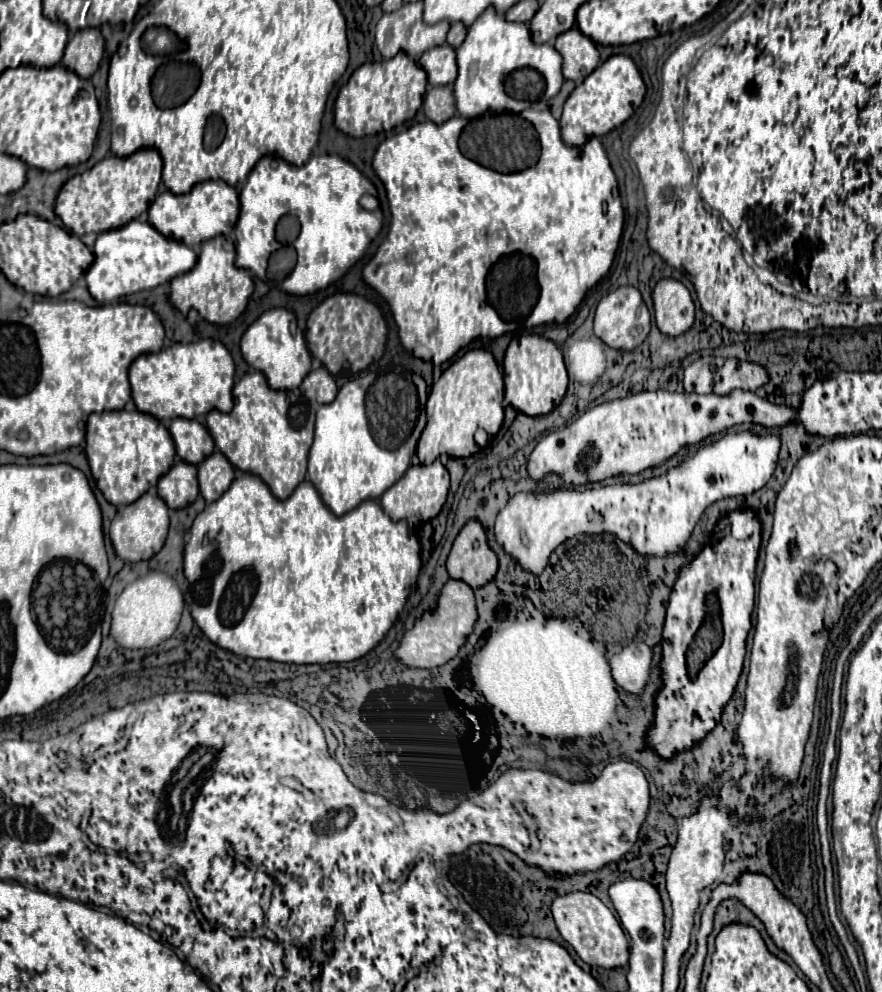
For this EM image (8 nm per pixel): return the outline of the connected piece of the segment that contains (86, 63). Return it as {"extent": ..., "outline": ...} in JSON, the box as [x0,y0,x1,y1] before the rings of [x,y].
{"extent":[62,28,104,78],"outline":[[[98,28],[78,30],[64,50],[62,64],[82,78],[90,78],[102,60],[104,38]]]}

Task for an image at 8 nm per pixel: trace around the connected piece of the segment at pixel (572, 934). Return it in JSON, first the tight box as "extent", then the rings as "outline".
{"extent":[552,892,630,968],"outline":[[[570,892],[566,896],[558,896],[552,902],[552,914],[562,938],[578,952],[578,956],[590,966],[616,968],[628,966],[630,948],[626,944],[626,936],[622,932],[616,916],[602,904],[600,898],[588,892]]]}

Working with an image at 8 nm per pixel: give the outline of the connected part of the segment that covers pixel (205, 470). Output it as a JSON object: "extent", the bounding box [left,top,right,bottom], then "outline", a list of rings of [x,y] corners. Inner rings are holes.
{"extent":[198,452,234,504],"outline":[[[214,452],[208,460],[198,464],[198,478],[200,478],[200,492],[204,500],[210,504],[218,500],[234,480],[234,466],[222,452]]]}

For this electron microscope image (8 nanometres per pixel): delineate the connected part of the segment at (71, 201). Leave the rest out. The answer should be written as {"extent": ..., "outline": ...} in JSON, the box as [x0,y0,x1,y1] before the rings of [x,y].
{"extent":[56,148,162,236],"outline":[[[152,148],[138,150],[126,158],[106,156],[94,168],[70,178],[62,186],[56,198],[56,214],[64,226],[78,236],[120,228],[150,208],[160,184],[160,174],[162,158]]]}

